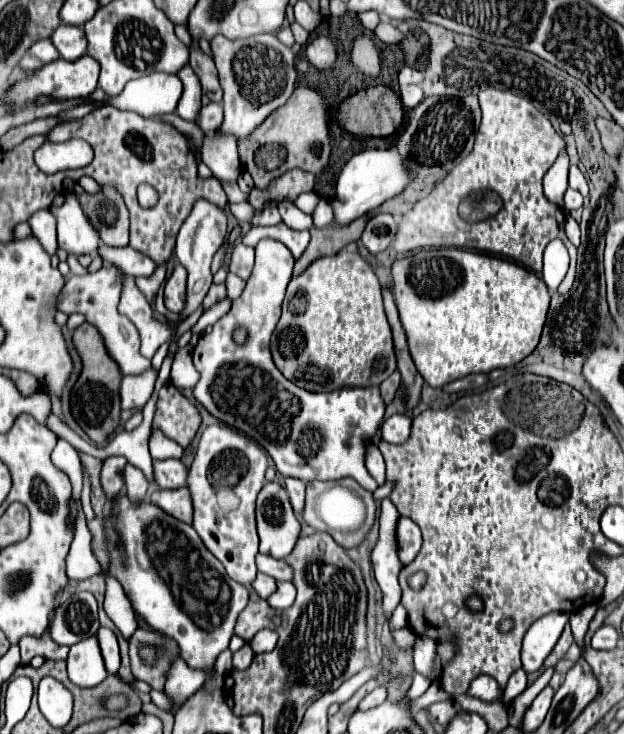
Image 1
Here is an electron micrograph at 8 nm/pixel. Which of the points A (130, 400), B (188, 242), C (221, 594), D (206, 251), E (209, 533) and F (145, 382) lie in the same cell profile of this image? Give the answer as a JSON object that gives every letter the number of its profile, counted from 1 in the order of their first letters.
{"A":1,"B":2,"C":3,"D":2,"E":4,"F":1}

